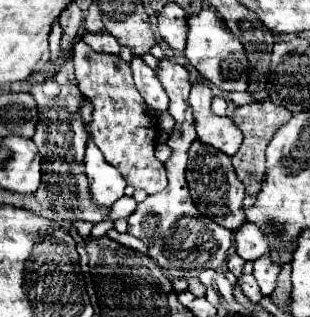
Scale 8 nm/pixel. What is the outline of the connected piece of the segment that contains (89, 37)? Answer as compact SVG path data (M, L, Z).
M86 33L82 39L84 39L94 51L98 51L98 53L120 55L120 45L118 45L118 41L116 41L110 33L98 33L98 35Z

